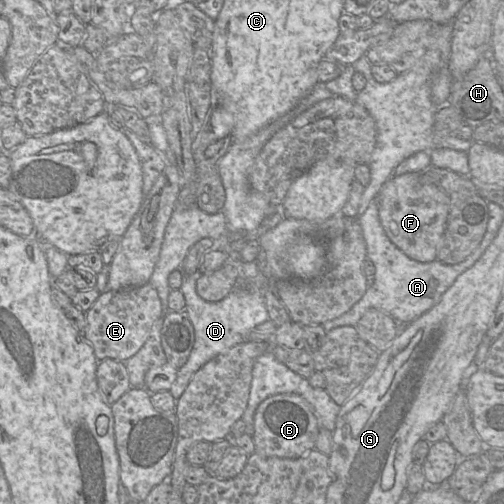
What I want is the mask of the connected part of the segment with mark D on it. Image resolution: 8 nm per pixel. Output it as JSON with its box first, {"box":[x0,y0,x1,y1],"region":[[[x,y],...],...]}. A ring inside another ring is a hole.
{"box":[170,274,272,400],"region":[[[198,274],[184,275],[183,283],[179,288],[186,300],[185,310],[194,326],[195,343],[187,362],[178,369],[178,376],[170,389],[176,400],[184,393],[194,374],[207,362],[235,345],[248,341],[249,332],[269,320],[264,292],[267,287],[272,287],[272,283],[267,276],[239,281],[235,288],[218,302],[208,302],[198,294],[197,276]]]}

